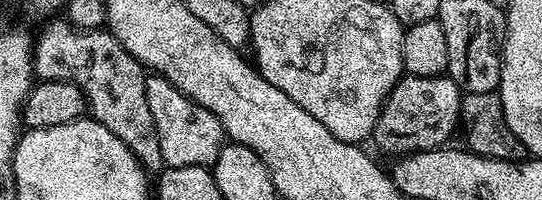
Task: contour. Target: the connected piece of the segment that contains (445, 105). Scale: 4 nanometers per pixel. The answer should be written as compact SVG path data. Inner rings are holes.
M404 75L393 86L387 95L387 102L379 112L379 120L375 124L373 140L376 140L387 152L394 154L410 154L412 152L430 152L432 148L441 148L448 143L451 135L456 135L459 124L459 105L461 93L451 80L451 77L442 76L409 76Z

